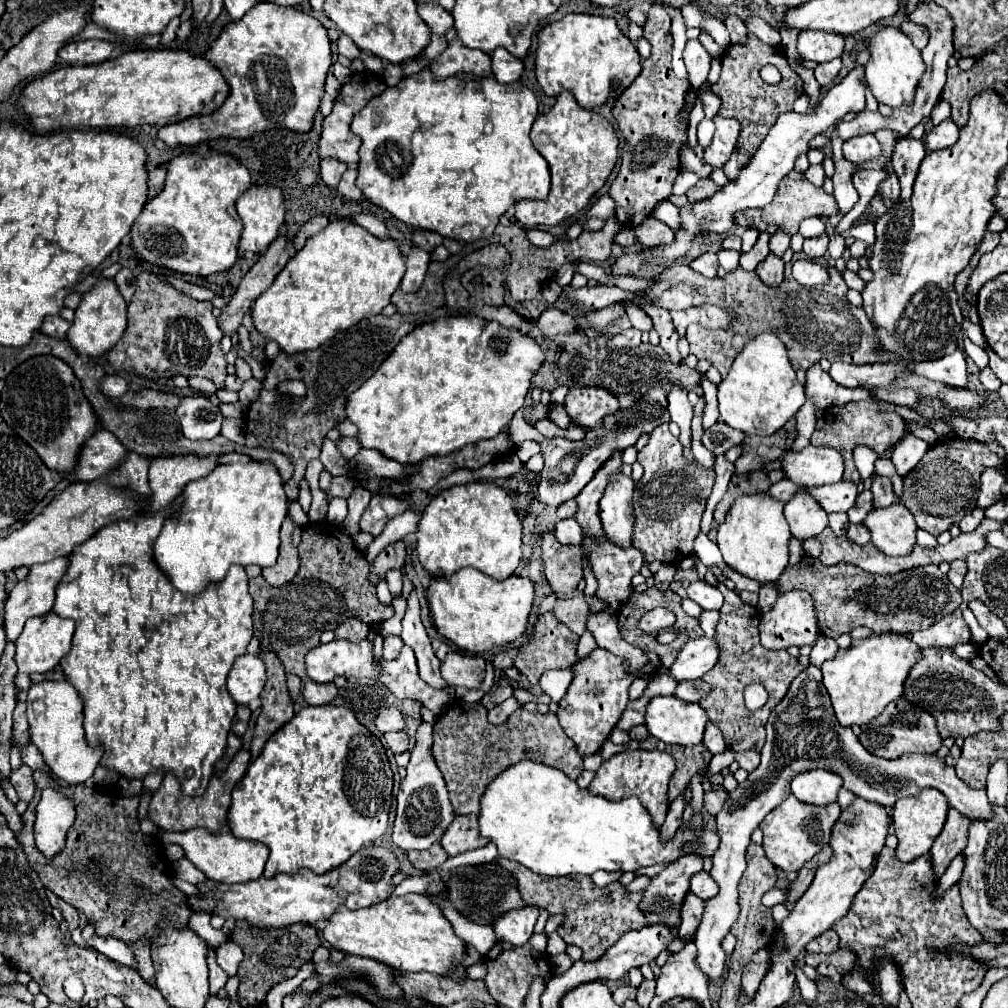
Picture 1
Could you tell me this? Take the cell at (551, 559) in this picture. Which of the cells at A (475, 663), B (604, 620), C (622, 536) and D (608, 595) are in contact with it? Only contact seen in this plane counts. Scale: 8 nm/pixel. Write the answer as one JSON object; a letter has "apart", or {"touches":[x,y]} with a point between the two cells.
{"A":"apart","B":"apart","C":"apart","D":{"touches":[581,553]}}

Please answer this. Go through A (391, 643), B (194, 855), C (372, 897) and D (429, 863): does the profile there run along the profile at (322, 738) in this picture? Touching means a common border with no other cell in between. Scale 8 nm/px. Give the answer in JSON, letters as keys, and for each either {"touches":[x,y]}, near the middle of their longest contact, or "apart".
{"A":"apart","B":{"touches":[253,840]},"C":{"touches":[315,872]},"D":"apart"}

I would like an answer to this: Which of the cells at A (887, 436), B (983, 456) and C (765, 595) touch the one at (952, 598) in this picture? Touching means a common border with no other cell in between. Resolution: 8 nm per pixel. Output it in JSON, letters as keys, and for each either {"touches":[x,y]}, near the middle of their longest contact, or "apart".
{"A":"apart","B":"apart","C":{"touches":[776,588]}}

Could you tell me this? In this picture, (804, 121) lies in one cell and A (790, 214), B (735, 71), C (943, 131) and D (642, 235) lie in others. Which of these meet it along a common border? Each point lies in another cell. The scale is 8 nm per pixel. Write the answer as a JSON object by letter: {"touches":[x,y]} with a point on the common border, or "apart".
{"A":{"touches":[765,204]},"B":{"touches":[760,143]},"C":"apart","D":{"touches":[663,244]}}

